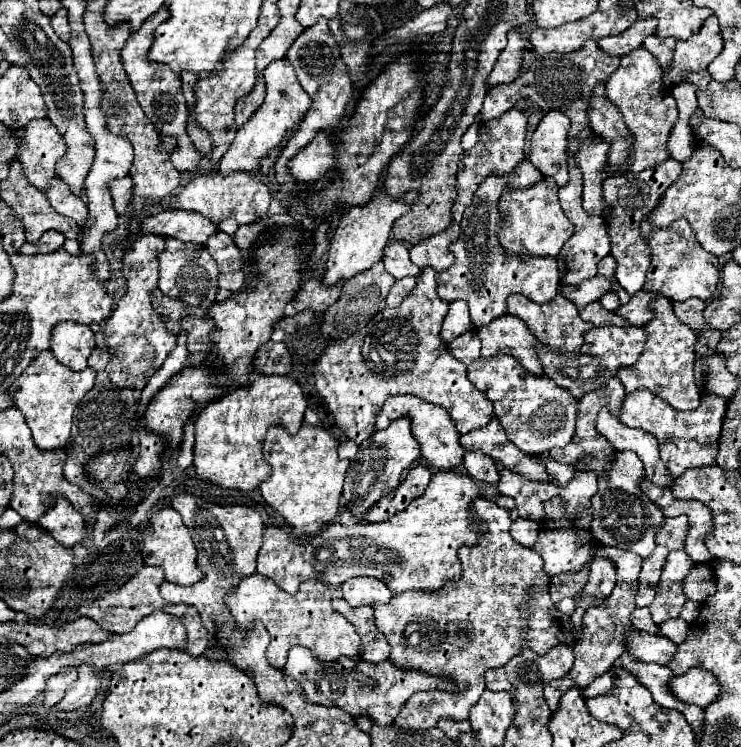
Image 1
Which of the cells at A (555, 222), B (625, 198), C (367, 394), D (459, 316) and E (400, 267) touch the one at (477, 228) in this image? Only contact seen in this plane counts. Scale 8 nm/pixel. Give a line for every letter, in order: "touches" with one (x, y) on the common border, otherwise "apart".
A: touches (501, 221)
B: apart
C: touches (437, 291)
D: touches (467, 308)
E: apart

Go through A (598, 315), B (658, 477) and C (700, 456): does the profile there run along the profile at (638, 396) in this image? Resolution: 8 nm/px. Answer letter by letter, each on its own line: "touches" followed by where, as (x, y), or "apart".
A: apart
B: touches (638, 428)
C: touches (688, 440)

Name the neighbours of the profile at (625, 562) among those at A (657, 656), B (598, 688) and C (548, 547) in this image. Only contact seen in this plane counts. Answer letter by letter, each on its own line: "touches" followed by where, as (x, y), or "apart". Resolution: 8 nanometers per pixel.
A: touches (624, 638)
B: touches (596, 678)
C: touches (590, 548)

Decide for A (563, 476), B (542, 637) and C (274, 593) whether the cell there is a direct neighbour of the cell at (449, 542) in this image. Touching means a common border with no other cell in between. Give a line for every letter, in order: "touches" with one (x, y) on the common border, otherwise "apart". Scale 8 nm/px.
A: apart
B: touches (457, 554)
C: touches (287, 591)

